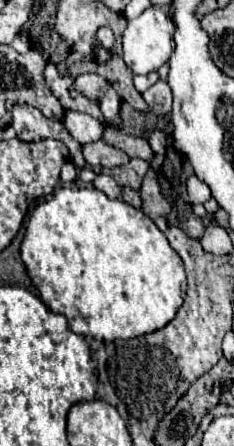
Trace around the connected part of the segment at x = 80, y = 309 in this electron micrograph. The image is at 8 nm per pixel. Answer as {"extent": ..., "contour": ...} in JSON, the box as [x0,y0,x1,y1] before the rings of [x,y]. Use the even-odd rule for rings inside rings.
{"extent":[21,188,187,342],"contour":[[[61,188],[39,204],[31,212],[21,244],[21,258],[45,306],[67,316],[71,332],[105,342],[161,330],[175,318],[187,288],[183,260],[153,220],[121,198],[111,200],[95,188]]]}

